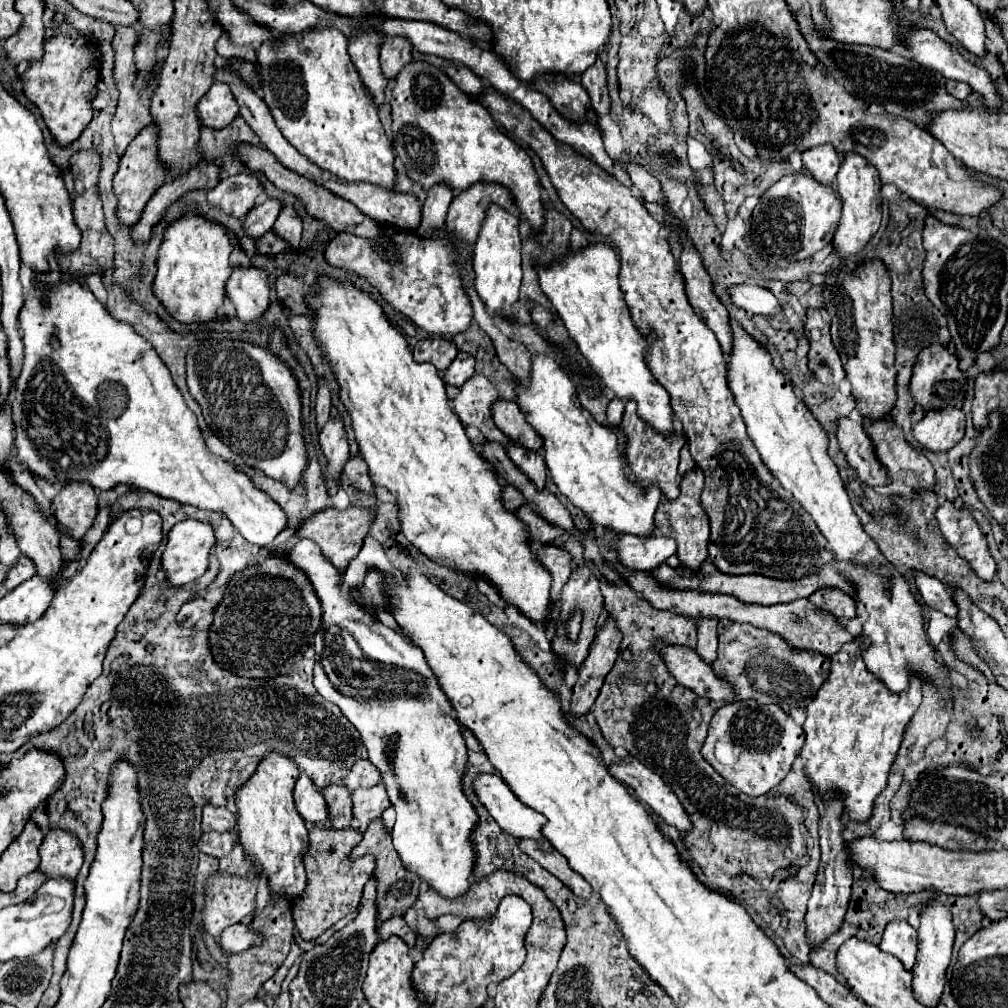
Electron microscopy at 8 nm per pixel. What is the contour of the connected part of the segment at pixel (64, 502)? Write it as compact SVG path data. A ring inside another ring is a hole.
M71 482L55 496L55 500L51 504L51 510L53 510L53 516L55 516L57 524L63 528L61 532L67 532L75 540L81 540L85 536L85 532L91 528L97 514L99 514L97 490L91 488L91 484L87 484L87 482Z

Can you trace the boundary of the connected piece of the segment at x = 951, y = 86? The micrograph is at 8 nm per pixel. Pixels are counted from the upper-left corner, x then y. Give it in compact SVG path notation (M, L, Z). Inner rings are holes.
M947 80L946 81L946 89L953 98L957 98L957 100L965 100L967 96L969 96L969 92L971 92L971 86L969 84L963 84L963 82L959 82L959 80Z

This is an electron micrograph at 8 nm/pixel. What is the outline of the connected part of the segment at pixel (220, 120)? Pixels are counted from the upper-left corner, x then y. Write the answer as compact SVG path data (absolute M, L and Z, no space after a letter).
M215 82L209 92L197 102L195 112L203 126L225 128L239 114L239 106L231 96L231 88L223 82Z

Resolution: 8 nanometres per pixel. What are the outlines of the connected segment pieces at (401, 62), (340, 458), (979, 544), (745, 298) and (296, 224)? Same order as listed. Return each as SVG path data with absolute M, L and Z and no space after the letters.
M391 38L381 44L379 64L387 80L393 80L399 74L399 70L403 70L405 64L411 62L411 50L411 44L407 44L407 40L403 38Z
M329 420L323 428L323 432L319 434L319 444L321 444L321 450L327 458L327 472L335 480L341 478L343 468L345 468L347 460L351 458L347 436L343 430L343 422L341 420Z
M945 500L937 508L937 522L939 530L943 532L945 540L953 544L955 552L967 560L981 580L991 582L995 576L995 560L989 556L985 536L979 530L973 514L967 508L955 508L949 500Z
M735 284L729 288L729 296L737 308L743 308L749 314L773 316L773 314L781 312L777 298L769 290L765 290L763 286Z
M283 208L283 212L279 214L275 226L273 226L273 232L283 238L285 242L289 242L291 246L299 246L301 242L301 218L295 214L293 208Z

